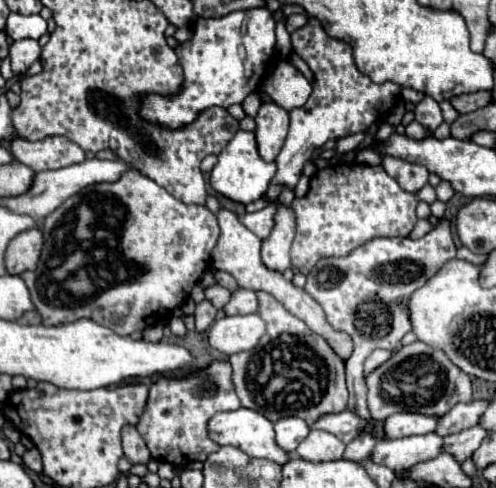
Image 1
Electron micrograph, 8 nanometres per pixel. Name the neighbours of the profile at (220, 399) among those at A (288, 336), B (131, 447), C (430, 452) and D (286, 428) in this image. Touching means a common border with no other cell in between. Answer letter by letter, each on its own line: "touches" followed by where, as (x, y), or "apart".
A: touches (233, 382)
B: touches (143, 440)
C: apart
D: apart

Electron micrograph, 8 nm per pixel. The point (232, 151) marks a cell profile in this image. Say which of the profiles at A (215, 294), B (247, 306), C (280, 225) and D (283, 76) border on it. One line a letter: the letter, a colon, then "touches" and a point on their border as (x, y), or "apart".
A: apart
B: apart
C: apart
D: apart

